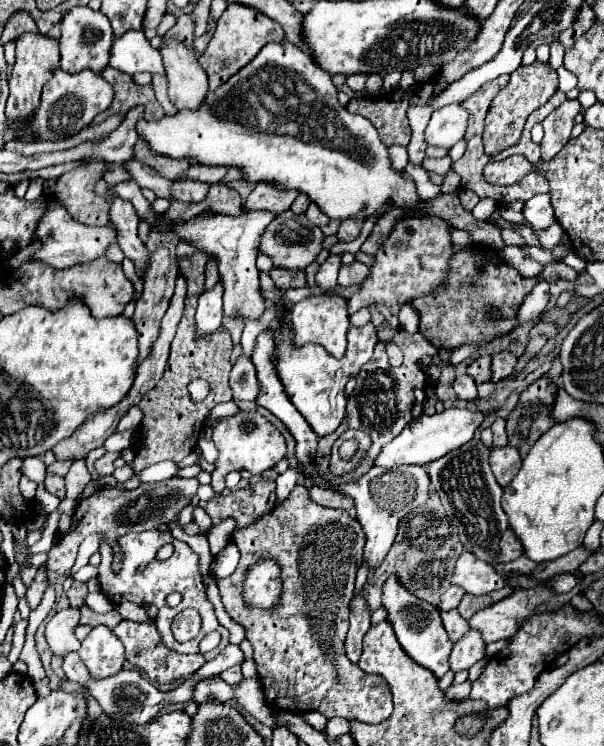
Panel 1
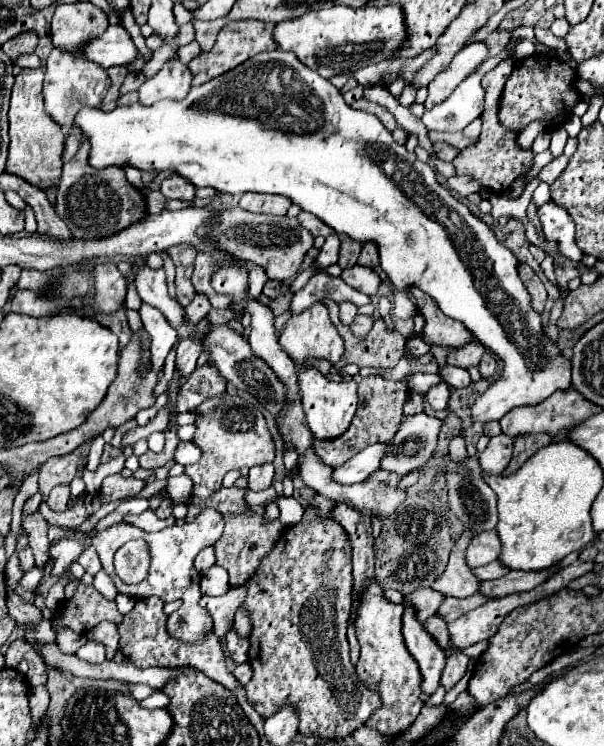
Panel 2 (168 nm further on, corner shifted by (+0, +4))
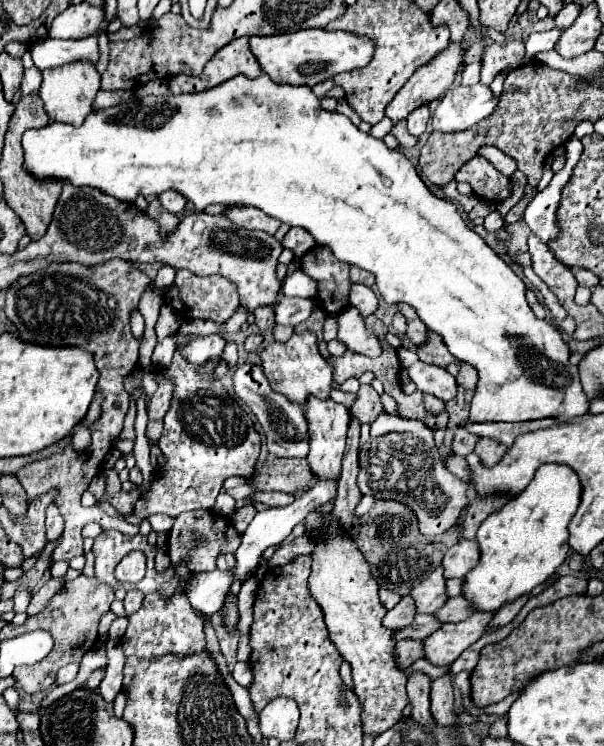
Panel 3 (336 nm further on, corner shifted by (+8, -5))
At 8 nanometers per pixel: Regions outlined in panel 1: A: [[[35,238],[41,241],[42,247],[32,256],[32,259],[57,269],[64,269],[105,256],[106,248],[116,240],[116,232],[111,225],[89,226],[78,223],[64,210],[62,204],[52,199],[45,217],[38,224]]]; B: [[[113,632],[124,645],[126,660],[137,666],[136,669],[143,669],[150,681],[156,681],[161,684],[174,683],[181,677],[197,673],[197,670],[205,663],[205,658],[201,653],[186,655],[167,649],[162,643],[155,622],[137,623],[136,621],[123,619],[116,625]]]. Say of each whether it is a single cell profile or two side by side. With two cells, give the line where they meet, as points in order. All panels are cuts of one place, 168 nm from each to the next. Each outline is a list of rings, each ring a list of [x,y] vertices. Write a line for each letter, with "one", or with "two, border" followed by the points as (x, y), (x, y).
A: one
B: one

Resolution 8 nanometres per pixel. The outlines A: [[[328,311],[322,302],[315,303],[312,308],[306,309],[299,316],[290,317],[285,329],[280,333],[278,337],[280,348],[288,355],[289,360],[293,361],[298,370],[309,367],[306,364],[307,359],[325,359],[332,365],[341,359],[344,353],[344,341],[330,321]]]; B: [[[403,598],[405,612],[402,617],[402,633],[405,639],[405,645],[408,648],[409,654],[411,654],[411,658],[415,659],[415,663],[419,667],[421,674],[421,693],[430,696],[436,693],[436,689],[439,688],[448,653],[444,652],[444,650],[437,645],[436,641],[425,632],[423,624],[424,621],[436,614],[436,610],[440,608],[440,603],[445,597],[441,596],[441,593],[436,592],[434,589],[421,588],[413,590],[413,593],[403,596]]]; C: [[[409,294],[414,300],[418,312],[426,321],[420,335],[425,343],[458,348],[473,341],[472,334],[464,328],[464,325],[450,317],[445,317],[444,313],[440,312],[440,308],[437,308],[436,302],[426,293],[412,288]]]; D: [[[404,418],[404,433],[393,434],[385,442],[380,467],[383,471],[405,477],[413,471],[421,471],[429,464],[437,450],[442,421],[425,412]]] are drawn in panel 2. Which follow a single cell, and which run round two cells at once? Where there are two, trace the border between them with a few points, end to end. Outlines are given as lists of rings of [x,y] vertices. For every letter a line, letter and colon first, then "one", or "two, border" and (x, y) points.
A: one
B: two, border (405, 604), (412, 611), (413, 615), (423, 623)
C: one
D: one

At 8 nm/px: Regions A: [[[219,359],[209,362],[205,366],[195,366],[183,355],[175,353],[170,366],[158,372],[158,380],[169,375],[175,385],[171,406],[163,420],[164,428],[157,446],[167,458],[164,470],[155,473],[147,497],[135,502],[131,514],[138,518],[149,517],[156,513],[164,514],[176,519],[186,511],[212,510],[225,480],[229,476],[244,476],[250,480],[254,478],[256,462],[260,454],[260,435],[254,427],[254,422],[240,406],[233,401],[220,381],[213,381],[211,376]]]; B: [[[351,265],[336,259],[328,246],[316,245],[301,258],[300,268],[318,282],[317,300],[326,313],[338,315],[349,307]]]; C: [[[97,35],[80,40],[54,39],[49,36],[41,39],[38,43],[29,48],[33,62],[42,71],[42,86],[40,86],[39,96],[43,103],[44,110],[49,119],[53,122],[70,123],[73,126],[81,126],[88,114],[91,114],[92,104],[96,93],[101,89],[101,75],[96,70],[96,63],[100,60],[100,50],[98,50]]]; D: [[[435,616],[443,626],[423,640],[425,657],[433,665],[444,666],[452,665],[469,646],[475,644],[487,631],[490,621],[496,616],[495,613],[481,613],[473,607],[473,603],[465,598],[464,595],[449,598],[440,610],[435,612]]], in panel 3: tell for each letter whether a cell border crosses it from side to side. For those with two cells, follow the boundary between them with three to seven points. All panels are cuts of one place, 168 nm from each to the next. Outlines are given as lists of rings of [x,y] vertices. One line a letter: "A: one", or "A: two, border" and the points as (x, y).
A: one
B: one
C: two, border (94, 65), (89, 61), (78, 60), (49, 67), (42, 71)
D: two, border (477, 611), (460, 621), (443, 623)

